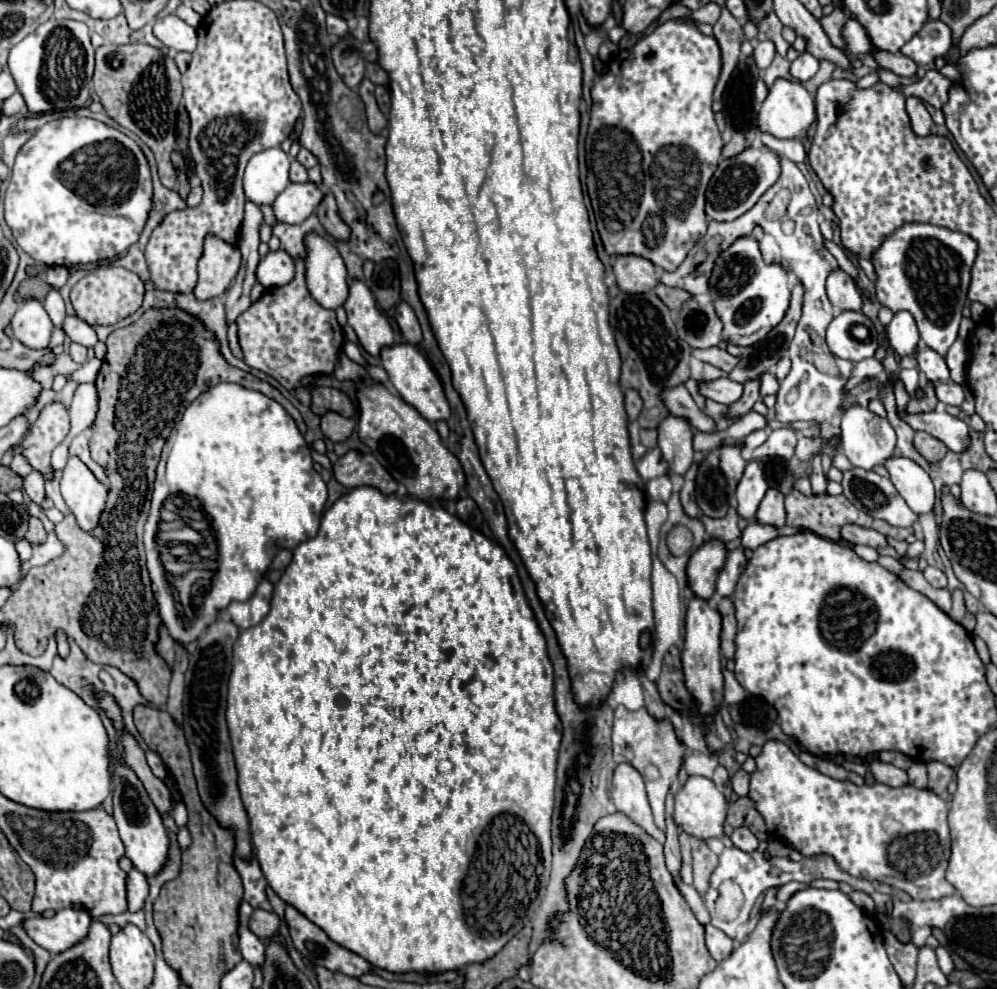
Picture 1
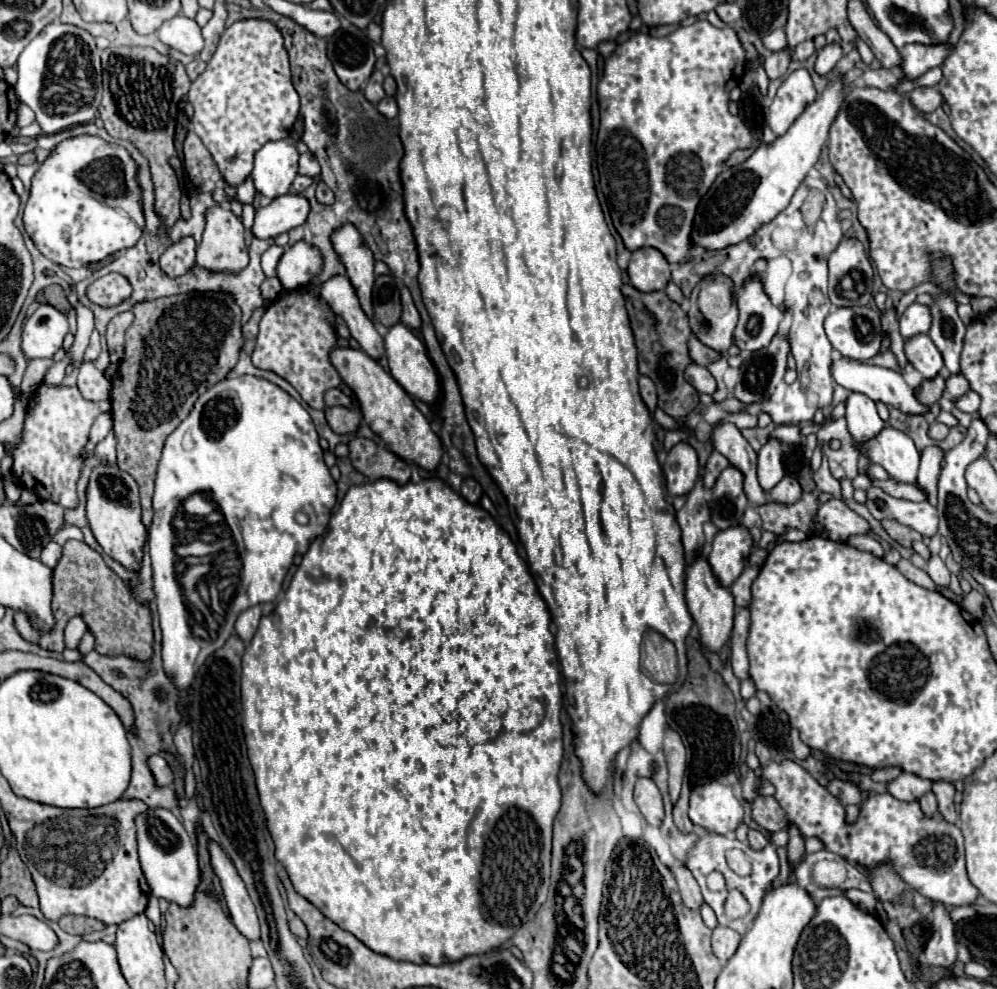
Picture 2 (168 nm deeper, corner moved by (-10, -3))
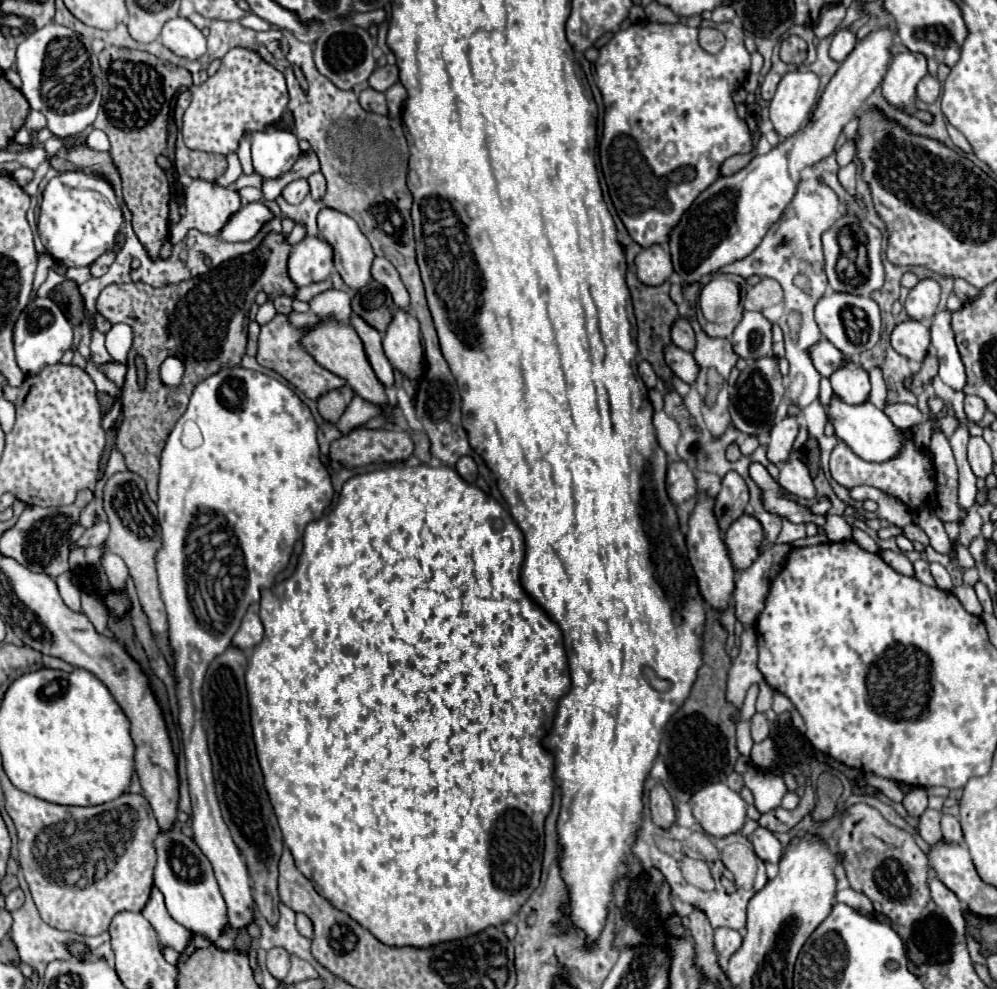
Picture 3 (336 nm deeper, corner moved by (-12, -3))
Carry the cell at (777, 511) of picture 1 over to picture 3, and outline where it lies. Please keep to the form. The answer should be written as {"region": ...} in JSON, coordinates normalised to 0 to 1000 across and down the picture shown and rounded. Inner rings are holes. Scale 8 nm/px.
{"region":[[[793,461],[789,467],[783,469],[783,479],[781,479],[781,489],[787,497],[793,497],[801,504],[817,504],[817,491],[811,481],[811,475],[807,467],[801,461]]]}

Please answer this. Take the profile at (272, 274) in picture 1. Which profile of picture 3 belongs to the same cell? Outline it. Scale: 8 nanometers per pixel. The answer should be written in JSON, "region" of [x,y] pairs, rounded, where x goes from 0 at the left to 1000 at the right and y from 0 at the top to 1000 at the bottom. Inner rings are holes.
{"region":[[[308,239],[296,247],[290,259],[290,279],[302,291],[330,281],[334,275],[334,251],[324,241]]]}

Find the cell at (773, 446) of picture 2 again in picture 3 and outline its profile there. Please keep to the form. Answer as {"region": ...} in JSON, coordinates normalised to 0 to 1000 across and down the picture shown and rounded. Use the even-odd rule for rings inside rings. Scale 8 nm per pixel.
{"region":[[[787,421],[783,427],[777,429],[777,433],[773,435],[773,447],[769,455],[769,461],[773,467],[781,469],[791,465],[791,457],[799,443],[799,437],[801,437],[799,421]]]}

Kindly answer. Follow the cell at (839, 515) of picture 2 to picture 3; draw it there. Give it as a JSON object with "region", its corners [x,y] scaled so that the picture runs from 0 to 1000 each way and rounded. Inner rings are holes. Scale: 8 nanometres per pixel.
{"region":[[[753,469],[751,477],[753,477],[753,483],[765,495],[765,510],[771,518],[777,518],[797,530],[801,530],[801,528],[817,528],[819,532],[827,530],[827,522],[815,522],[811,518],[811,514],[801,512],[799,508],[793,508],[787,502],[787,495],[771,481],[771,477],[763,469]]]}

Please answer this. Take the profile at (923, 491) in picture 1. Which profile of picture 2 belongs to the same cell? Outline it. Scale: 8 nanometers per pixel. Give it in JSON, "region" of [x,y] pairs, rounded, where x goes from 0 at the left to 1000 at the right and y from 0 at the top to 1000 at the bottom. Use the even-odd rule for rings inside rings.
{"region":[[[890,431],[880,443],[870,447],[862,455],[878,469],[886,471],[896,485],[920,491],[924,459],[910,439]]]}

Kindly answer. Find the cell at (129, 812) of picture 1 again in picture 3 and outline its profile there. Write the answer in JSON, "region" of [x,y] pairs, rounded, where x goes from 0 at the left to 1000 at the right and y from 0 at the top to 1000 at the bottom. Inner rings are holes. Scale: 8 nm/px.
{"region":[[[176,837],[165,843],[157,843],[155,859],[157,859],[155,894],[165,906],[165,914],[172,928],[182,936],[186,936],[192,944],[200,944],[212,952],[218,952],[230,930],[226,910],[222,906],[220,894],[216,890],[208,866],[204,866],[200,855],[192,847],[188,847]]]}

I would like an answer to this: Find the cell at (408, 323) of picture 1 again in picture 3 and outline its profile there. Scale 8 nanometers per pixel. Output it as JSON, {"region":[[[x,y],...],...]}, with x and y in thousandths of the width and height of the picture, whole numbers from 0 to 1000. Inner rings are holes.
{"region":[[[378,259],[374,263],[374,269],[372,269],[372,281],[378,283],[380,287],[384,287],[392,299],[394,299],[394,305],[398,311],[404,311],[408,313],[410,311],[410,297],[400,281],[400,275],[396,273],[396,269],[388,263],[388,261],[382,261]]]}

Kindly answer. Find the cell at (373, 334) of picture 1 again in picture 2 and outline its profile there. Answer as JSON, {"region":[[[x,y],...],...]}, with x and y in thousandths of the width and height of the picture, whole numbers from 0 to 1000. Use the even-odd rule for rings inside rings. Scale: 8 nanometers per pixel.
{"region":[[[348,226],[340,231],[334,237],[334,249],[344,267],[348,269],[348,279],[360,299],[364,315],[374,324],[374,305],[372,305],[372,295],[376,287],[376,277],[374,277],[374,257],[366,249],[362,237],[358,235],[356,229]]]}

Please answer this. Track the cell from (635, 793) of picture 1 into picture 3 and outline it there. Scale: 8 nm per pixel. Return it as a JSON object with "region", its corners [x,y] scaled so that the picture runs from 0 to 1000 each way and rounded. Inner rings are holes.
{"region":[[[657,793],[651,801],[651,819],[653,819],[653,829],[657,835],[671,839],[673,833],[677,831],[677,815],[667,799],[667,795]]]}

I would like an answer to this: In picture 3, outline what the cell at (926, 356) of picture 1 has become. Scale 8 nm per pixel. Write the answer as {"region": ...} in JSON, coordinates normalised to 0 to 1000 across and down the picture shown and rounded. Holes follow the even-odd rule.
{"region":[[[906,324],[900,326],[894,336],[894,350],[908,362],[916,362],[920,366],[926,366],[930,358],[930,350],[934,346],[932,330],[924,324]]]}

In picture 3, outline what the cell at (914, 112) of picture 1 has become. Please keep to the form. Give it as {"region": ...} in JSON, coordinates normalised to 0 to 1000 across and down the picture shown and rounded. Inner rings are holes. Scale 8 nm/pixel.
{"region":[[[932,73],[926,77],[926,81],[920,85],[920,97],[926,103],[938,103],[944,93],[944,85],[940,79],[936,79]]]}

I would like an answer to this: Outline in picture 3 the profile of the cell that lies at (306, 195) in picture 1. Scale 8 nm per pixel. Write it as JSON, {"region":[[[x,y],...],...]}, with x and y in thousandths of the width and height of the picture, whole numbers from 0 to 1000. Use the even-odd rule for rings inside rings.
{"region":[[[264,204],[246,206],[240,210],[240,214],[236,214],[236,218],[232,218],[232,222],[228,222],[228,226],[220,235],[220,241],[228,245],[252,243],[270,220],[272,214],[268,208],[264,208]]]}

